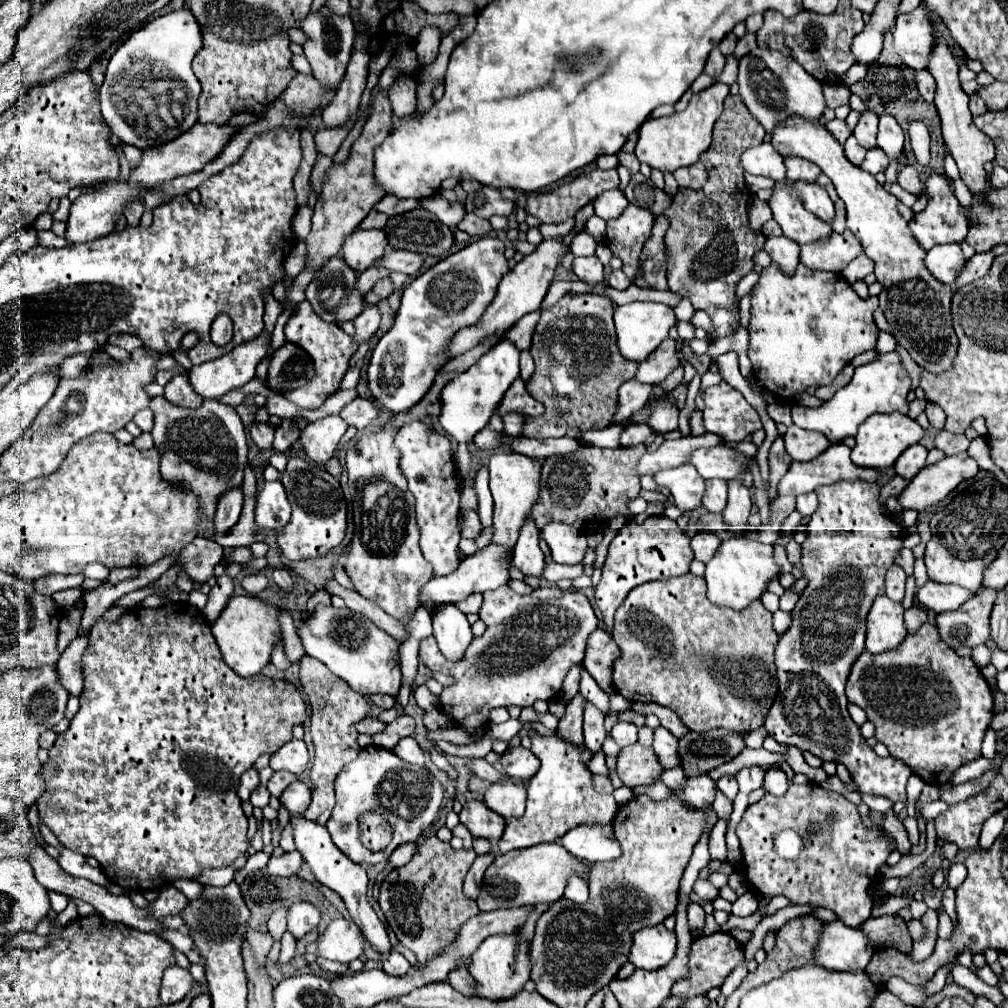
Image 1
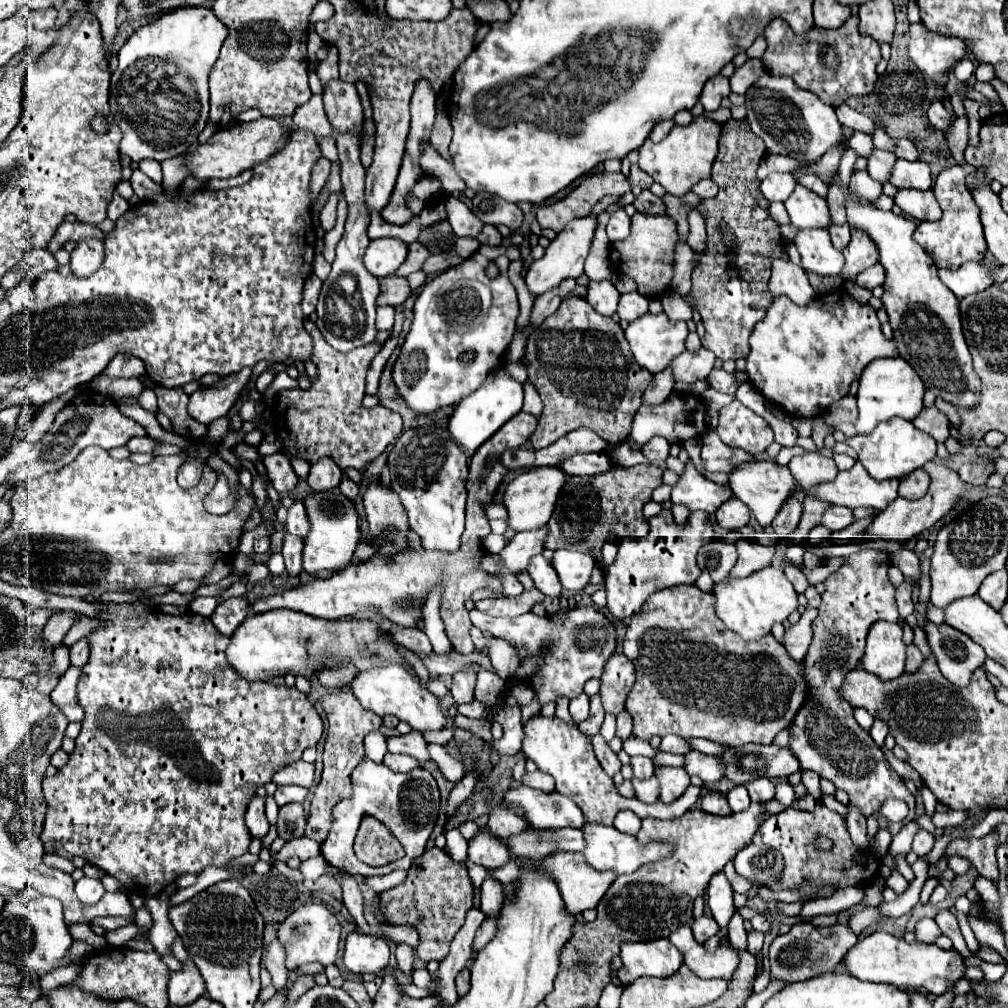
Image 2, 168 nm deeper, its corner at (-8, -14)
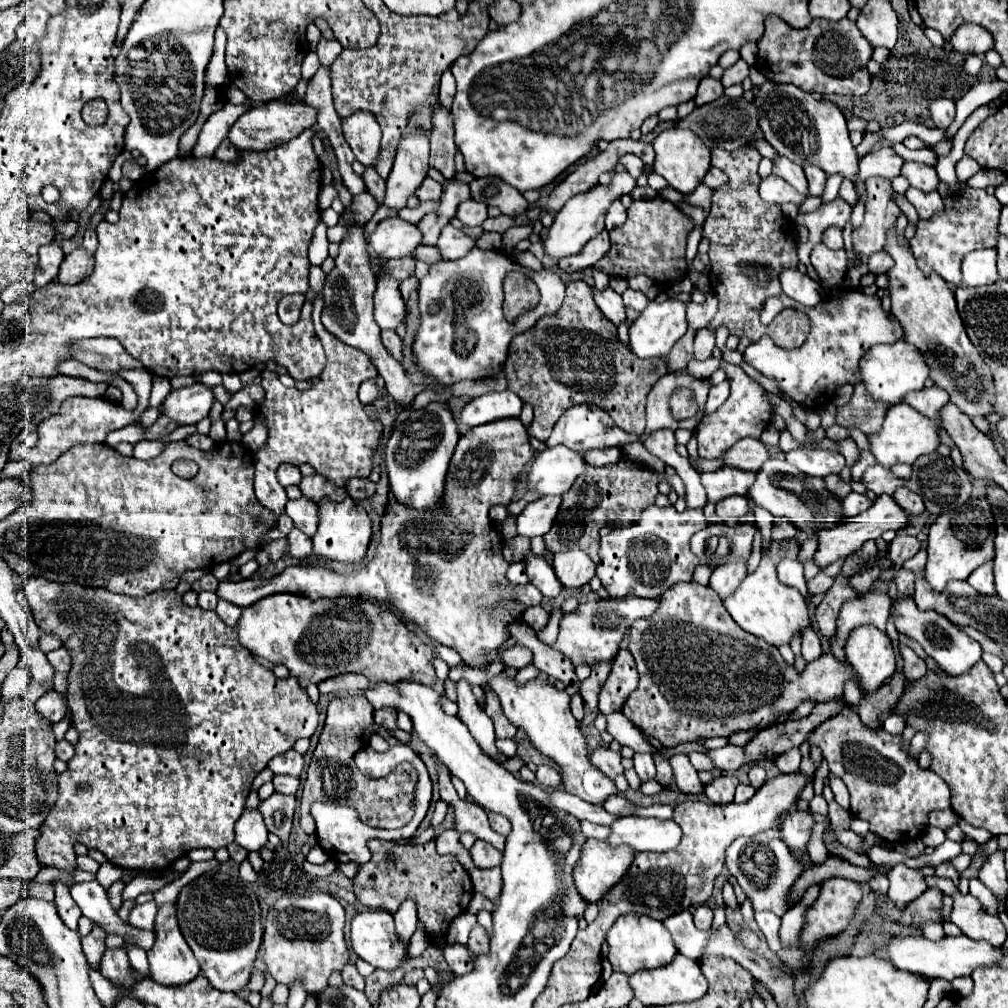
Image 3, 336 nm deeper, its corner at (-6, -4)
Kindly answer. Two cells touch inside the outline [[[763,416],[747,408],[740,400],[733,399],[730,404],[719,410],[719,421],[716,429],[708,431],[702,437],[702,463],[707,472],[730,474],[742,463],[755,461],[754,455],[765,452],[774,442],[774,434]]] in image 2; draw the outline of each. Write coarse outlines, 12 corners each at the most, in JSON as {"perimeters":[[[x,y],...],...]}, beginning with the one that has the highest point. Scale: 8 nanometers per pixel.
{"perimeters":[[[733,399],[714,429],[729,448],[765,452],[774,434],[763,416]],[[714,430],[702,440],[707,472],[729,475],[742,463],[755,461],[741,448],[729,448]]]}

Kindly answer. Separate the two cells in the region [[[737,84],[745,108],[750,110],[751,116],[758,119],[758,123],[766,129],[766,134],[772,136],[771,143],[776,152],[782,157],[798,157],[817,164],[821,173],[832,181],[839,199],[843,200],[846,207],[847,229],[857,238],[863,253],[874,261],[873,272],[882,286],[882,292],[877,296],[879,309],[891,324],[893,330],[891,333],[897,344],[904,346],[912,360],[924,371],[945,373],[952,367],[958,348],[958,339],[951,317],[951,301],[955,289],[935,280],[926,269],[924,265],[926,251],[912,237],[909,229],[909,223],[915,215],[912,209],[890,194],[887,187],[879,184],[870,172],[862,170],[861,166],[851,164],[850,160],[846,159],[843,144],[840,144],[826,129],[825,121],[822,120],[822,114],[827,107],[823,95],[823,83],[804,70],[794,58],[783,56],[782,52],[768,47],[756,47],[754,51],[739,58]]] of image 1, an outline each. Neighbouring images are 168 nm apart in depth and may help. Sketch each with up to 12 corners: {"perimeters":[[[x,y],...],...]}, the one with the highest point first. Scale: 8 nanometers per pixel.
{"perimeters":[[[768,47],[739,58],[745,108],[771,135],[822,119],[823,83]],[[822,119],[771,132],[813,162],[874,261],[879,309],[924,371],[945,373],[958,339],[954,287],[924,265],[912,209],[846,159]]]}

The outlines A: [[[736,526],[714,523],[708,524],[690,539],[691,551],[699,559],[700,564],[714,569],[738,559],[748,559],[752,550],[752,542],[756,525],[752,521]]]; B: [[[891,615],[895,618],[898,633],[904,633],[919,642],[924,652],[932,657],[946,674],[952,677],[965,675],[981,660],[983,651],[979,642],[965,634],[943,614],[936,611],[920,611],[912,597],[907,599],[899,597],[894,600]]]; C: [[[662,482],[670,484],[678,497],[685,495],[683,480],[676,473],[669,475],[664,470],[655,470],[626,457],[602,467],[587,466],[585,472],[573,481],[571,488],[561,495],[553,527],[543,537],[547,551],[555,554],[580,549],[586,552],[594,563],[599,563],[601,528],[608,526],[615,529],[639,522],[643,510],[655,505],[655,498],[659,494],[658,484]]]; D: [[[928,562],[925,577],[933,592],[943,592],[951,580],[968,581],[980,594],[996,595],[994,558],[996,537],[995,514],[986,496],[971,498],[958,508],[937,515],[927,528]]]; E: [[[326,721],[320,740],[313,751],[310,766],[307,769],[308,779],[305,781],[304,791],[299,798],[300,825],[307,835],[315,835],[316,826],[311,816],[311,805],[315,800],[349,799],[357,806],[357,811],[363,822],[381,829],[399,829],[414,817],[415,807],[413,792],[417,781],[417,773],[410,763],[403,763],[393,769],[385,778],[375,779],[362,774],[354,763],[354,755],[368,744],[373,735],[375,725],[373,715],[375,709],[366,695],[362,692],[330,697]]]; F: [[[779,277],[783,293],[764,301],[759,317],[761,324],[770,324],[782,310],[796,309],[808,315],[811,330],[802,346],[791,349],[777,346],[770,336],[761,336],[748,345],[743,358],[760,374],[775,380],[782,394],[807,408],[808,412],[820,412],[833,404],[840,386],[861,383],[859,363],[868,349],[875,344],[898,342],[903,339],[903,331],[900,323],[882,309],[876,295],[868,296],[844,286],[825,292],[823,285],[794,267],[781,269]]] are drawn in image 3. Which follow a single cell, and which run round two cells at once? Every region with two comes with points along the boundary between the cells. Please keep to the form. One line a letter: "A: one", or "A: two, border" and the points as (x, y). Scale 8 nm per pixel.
A: one
B: one
C: one
D: two, border (992, 561), (987, 561), (980, 565), (967, 580)
E: one
F: two, border (824, 291), (822, 299), (810, 306), (804, 305), (782, 293)

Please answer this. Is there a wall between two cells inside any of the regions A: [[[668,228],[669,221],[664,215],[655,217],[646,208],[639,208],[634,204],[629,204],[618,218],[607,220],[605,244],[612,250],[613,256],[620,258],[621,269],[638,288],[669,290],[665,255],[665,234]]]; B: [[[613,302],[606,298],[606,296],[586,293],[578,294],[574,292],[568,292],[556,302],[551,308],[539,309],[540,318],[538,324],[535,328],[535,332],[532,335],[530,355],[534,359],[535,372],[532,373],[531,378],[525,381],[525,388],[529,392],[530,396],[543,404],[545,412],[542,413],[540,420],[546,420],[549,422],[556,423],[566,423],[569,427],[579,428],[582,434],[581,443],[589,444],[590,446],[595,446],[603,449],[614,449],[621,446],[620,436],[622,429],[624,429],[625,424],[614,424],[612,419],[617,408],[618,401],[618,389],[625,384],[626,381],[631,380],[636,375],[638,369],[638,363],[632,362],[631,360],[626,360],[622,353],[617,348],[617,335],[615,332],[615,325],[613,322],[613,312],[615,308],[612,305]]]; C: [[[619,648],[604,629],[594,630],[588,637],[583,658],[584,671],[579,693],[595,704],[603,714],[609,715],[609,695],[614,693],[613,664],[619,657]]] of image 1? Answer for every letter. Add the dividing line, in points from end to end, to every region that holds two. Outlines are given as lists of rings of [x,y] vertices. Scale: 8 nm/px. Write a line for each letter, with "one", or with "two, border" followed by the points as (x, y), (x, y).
A: two, border (655, 217), (650, 235), (641, 248), (634, 280)
B: two, border (611, 423), (604, 427), (587, 429), (583, 432)
C: two, border (584, 669), (596, 682), (608, 695)

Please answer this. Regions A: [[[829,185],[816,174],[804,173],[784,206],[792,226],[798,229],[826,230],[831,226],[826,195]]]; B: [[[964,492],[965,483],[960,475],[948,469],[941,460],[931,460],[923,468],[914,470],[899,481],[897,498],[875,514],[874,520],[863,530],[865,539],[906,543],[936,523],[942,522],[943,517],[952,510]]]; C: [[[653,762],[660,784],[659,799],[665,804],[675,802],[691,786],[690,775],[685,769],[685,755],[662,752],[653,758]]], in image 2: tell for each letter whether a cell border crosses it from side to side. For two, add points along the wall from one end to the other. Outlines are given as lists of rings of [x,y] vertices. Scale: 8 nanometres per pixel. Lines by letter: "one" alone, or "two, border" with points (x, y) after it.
A: two, border (797, 183), (811, 189), (824, 198)
B: two, border (922, 469), (930, 478), (926, 493), (915, 500), (898, 496)
C: two, border (684, 767), (664, 765), (656, 768)

